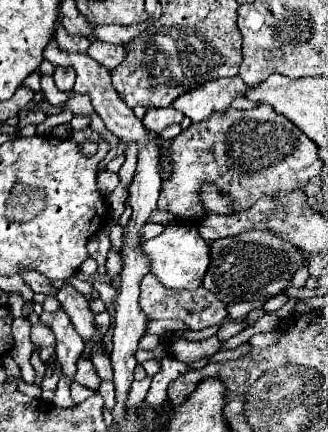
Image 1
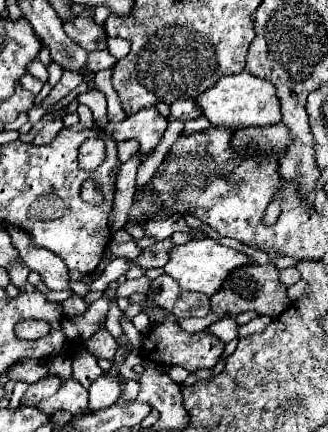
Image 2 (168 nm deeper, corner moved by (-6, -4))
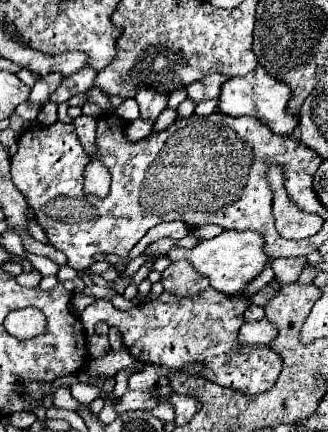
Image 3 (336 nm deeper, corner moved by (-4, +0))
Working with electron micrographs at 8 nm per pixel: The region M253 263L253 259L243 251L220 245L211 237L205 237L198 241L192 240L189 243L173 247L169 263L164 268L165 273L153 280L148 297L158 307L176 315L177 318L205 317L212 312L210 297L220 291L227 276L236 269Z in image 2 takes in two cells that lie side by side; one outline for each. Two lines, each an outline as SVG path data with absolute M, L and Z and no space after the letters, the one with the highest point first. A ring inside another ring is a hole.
M205 237L198 241L192 240L189 243L173 247L171 258L169 263L165 265L164 271L171 275L172 279L176 279L176 283L179 283L184 289L204 293L212 297L216 292L220 291L231 272L253 263L253 259L243 251L225 247L225 245L220 245L211 237Z
M167 273L153 280L148 297L177 318L201 318L212 312L209 296L184 289Z

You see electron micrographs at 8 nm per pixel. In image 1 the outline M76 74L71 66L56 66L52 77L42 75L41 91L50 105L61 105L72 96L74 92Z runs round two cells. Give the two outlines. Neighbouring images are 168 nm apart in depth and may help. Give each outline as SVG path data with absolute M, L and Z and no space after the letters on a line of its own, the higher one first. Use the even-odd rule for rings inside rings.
M56 66L55 73L52 76L59 91L66 93L74 92L74 80L76 80L76 74L74 74L73 67Z
M42 75L41 91L50 105L61 105L63 102L67 101L67 98L72 96L72 92L66 93L59 91L54 83L53 76L49 77L48 75Z

